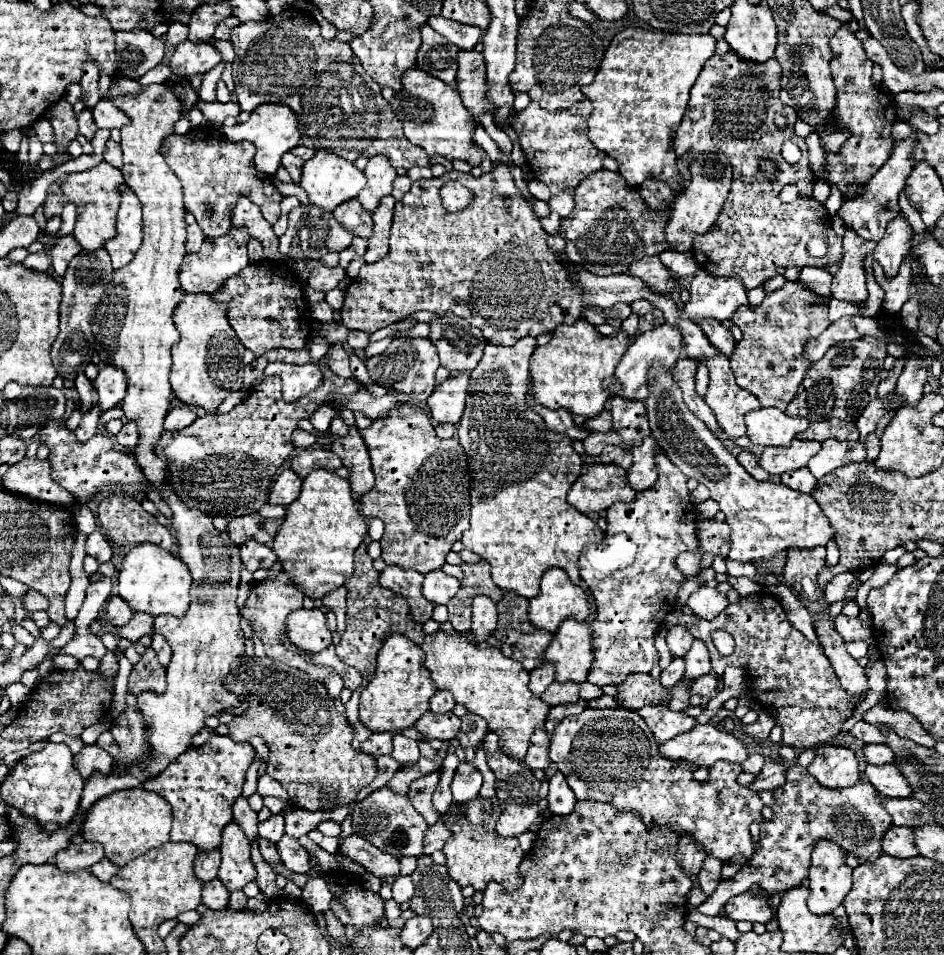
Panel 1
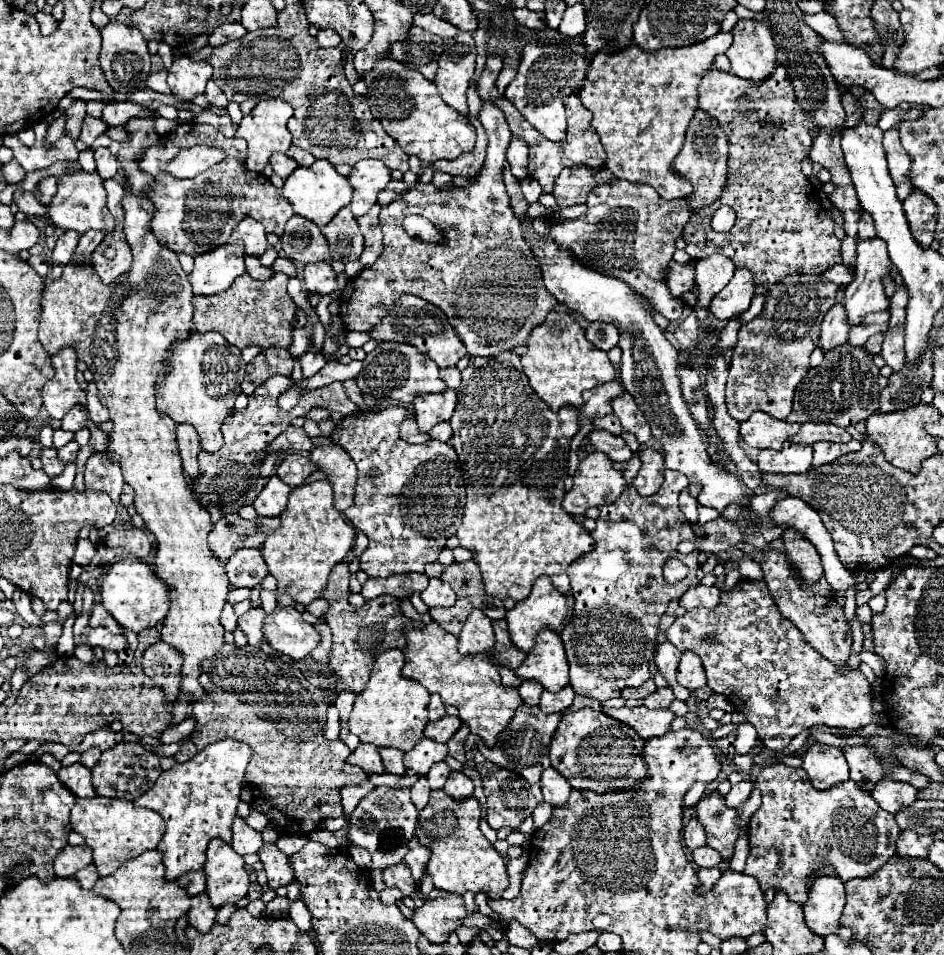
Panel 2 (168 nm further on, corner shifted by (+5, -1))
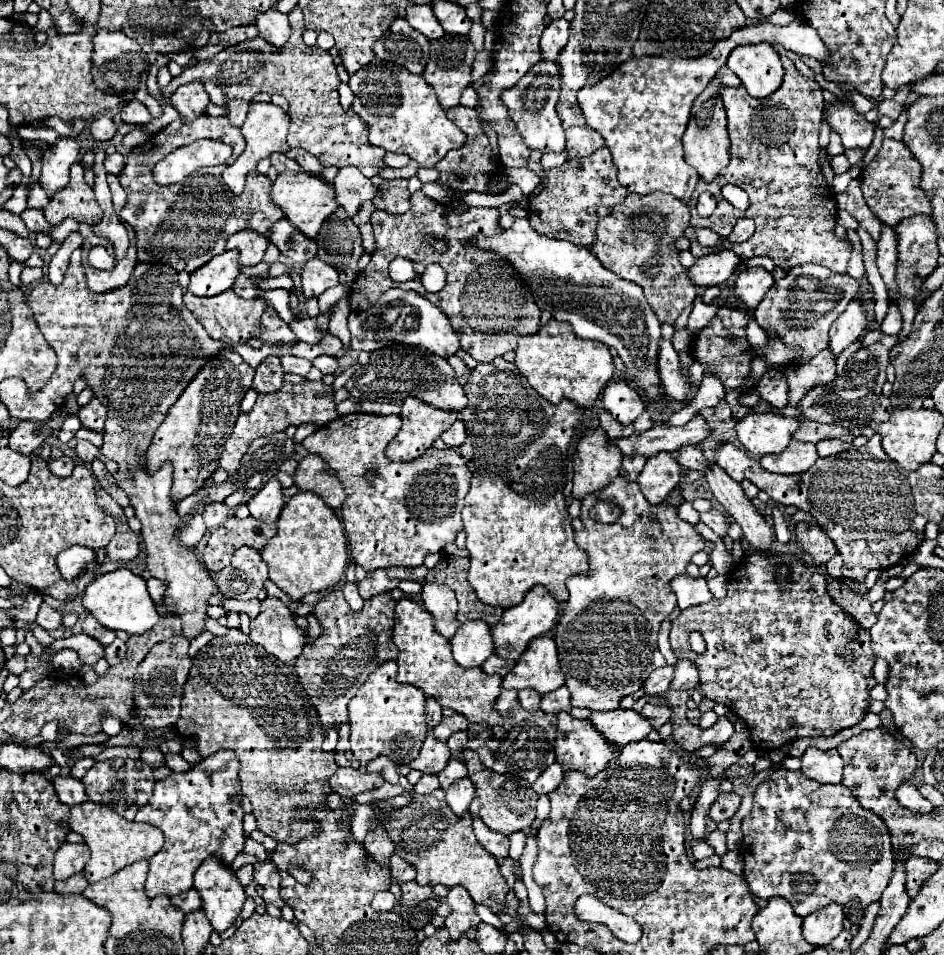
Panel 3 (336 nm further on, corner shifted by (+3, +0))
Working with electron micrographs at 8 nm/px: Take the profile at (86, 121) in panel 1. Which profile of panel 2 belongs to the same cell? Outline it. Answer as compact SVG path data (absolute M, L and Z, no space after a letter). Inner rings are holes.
M86 116L84 122L82 122L82 134L80 134L80 140L88 146L92 146L92 142L106 132L106 122L102 122L100 118L92 118L92 116Z

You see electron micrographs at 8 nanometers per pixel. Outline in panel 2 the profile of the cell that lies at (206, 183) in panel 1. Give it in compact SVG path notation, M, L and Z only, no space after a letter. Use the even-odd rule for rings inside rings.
M194 120L190 122L190 132L180 126L176 132L168 134L166 138L170 140L170 144L160 142L158 146L150 146L138 158L138 168L142 172L158 174L158 178L154 176L156 184L146 194L154 202L154 218L152 218L150 226L152 226L158 242L166 244L166 248L176 250L176 254L182 252L188 256L198 256L202 252L210 252L218 246L224 246L228 242L226 238L230 238L234 226L244 216L252 216L254 220L262 222L266 232L274 232L276 236L282 236L286 220L294 214L292 206L290 206L290 202L286 202L282 198L280 190L274 188L266 176L250 174L244 168L244 158L246 158L246 142L244 140L224 138L214 128L206 128ZM202 132L206 132L206 136L202 136ZM174 138L178 138L178 144L182 144L182 146L172 144ZM204 140L206 140L206 144L226 150L226 158L222 162L218 162L216 166L212 166L208 172L202 172L190 180L176 180L172 176L160 178L162 166L168 160L172 160L178 154L178 150L190 148Z

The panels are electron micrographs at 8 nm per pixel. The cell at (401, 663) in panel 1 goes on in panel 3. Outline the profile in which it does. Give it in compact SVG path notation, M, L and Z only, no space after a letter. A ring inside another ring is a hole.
M384 661L360 687L358 695L348 705L350 711L350 749L360 765L366 765L378 755L392 757L392 761L412 761L428 733L426 723L426 695L414 685L396 681L396 661Z

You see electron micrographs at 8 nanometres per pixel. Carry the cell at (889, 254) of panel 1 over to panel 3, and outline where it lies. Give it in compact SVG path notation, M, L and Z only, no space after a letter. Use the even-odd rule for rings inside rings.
M852 299L844 313L832 323L830 327L830 349L834 355L840 355L842 349L846 349L850 343L854 343L862 331L866 329L868 315L866 305L862 299Z

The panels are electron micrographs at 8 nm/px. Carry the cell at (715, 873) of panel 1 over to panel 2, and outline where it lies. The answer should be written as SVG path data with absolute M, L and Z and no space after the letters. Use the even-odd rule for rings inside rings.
M702 846L702 848L694 850L692 852L692 860L700 868L714 868L714 866L718 866L722 862L720 854L716 850L712 850L710 846Z

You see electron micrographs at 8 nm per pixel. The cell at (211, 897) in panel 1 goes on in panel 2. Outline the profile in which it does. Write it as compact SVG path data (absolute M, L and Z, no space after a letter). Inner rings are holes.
M198 894L192 898L190 902L190 910L188 910L188 926L194 926L198 932L206 934L212 926L214 926L214 918L216 918L216 908L212 908L210 900L206 898L206 894Z

